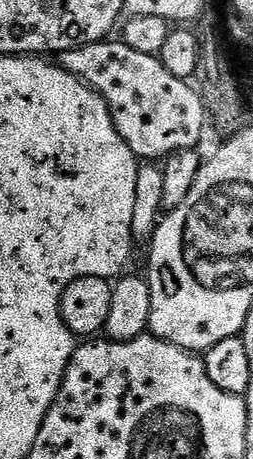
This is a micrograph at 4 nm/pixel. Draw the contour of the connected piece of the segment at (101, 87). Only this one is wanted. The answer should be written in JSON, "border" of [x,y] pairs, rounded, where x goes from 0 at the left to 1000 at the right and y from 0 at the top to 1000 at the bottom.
{"border":[[[482,89],[439,92],[356,94],[285,111],[253,111],[229,122],[229,144],[253,146],[277,163],[328,174],[423,222],[462,290],[478,290],[494,316],[510,316],[538,346],[644,351],[664,338],[704,329],[783,322],[787,301],[802,294],[802,266],[814,270],[826,259],[818,235],[802,231],[798,205],[743,174],[684,168],[684,159],[652,150],[644,131],[628,122],[542,115]]]}

